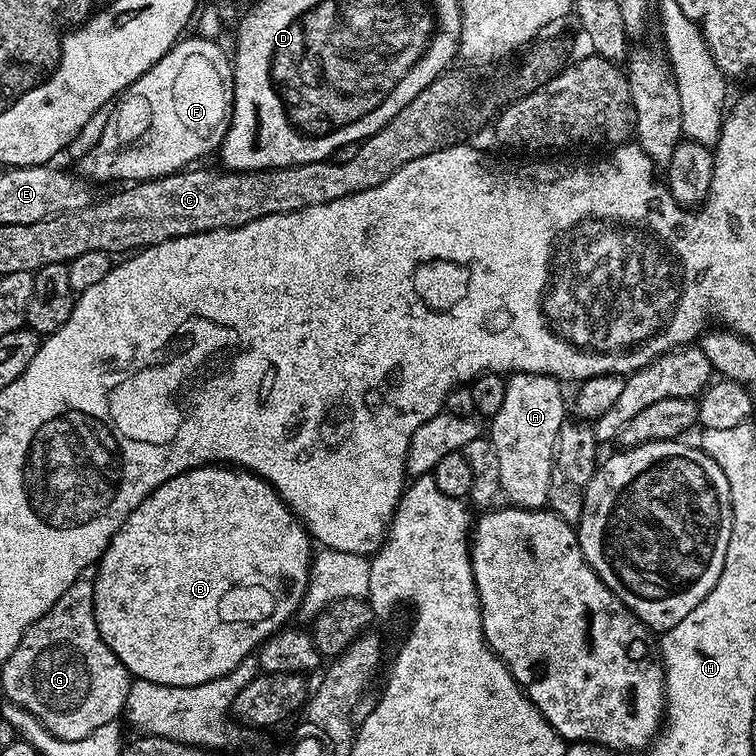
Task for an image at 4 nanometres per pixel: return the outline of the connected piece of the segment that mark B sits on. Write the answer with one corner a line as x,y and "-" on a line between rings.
205,464
202,468
191,468
188,472
178,474
174,478
170,478
162,486
158,486
158,490
151,492
149,496
142,503
131,512
126,518
126,522
122,522
120,529
114,534
114,538
109,542
108,549
104,551
103,556
98,561
98,567
94,572
94,610
96,611
96,621
98,622
98,630
102,634
102,638
106,642
106,646
110,646
110,650
114,650
114,654
126,666
126,670
137,680
145,680
146,682
158,682
162,686
198,686
202,682
210,682
214,678
222,678
226,674
230,674
236,668
241,667
245,663
244,660
248,655
255,653
260,645
268,640
285,627
289,623
291,616
297,615
300,603
303,600
304,591
307,588
308,569
312,564
314,555
314,544
308,535
308,529
300,523
292,509
285,504
283,498
276,493
276,489
263,480
262,477
257,476
255,472
241,470
236,466
217,466
216,464

